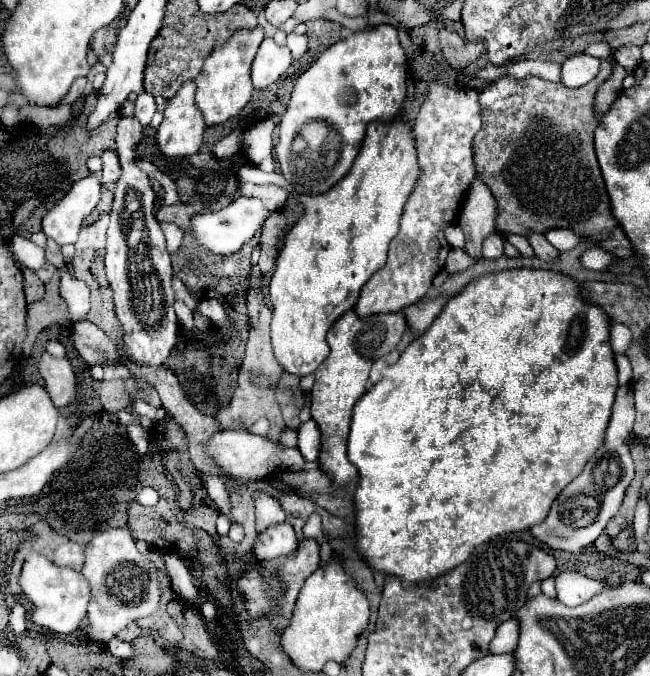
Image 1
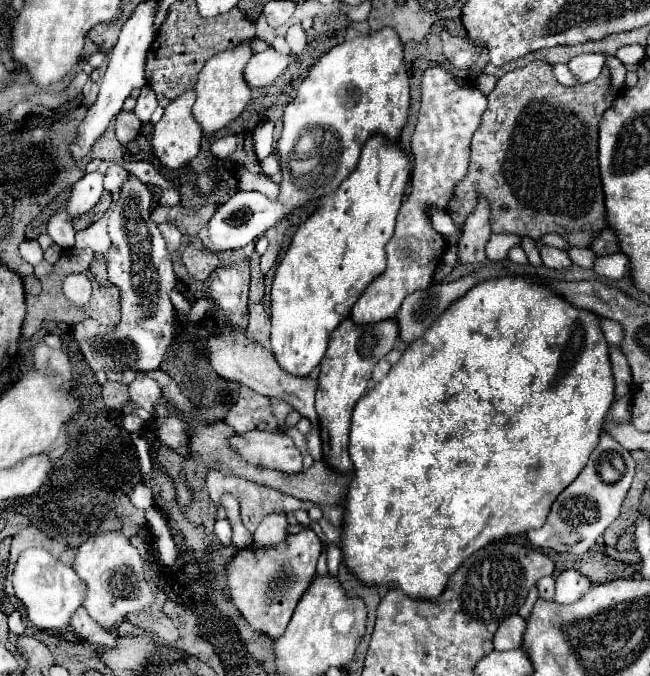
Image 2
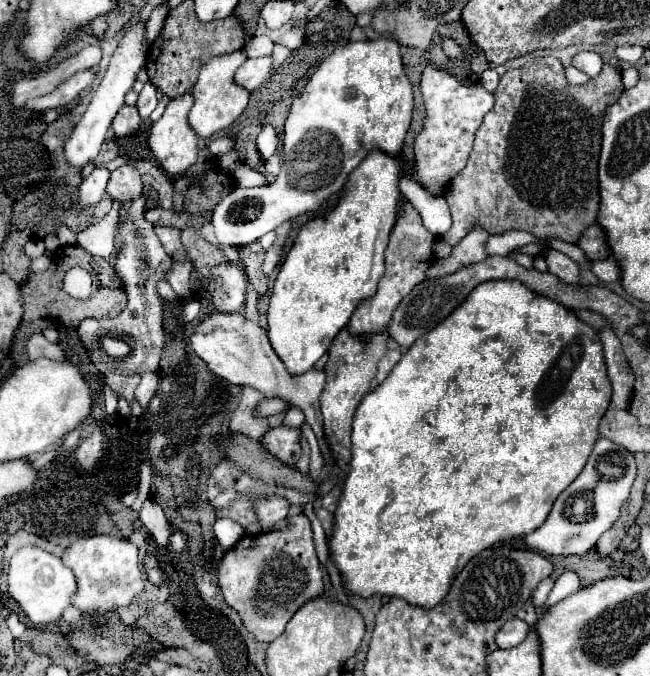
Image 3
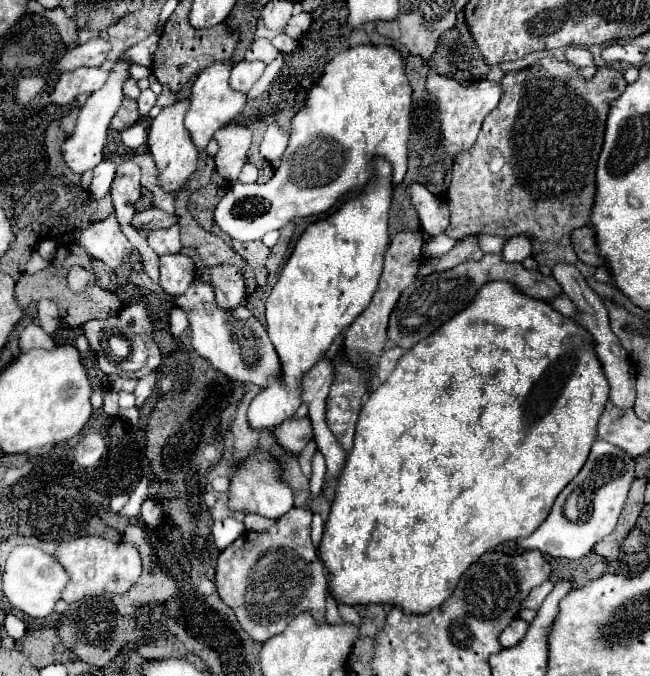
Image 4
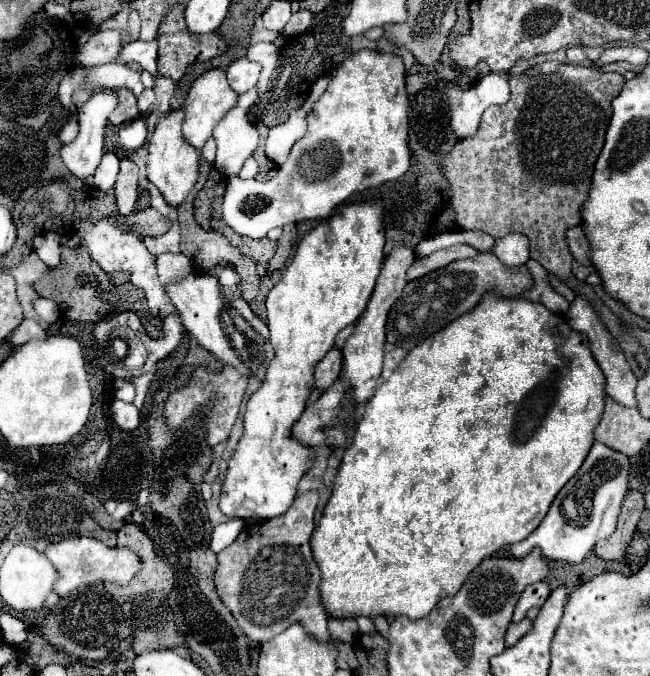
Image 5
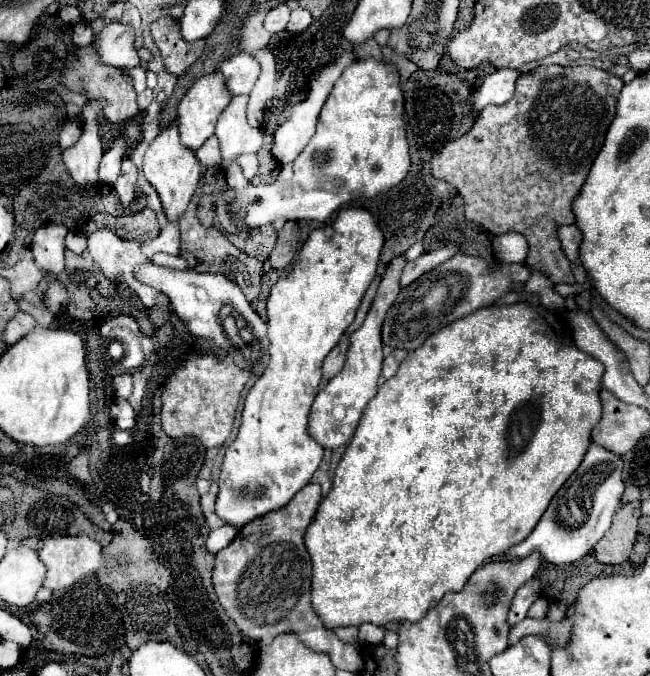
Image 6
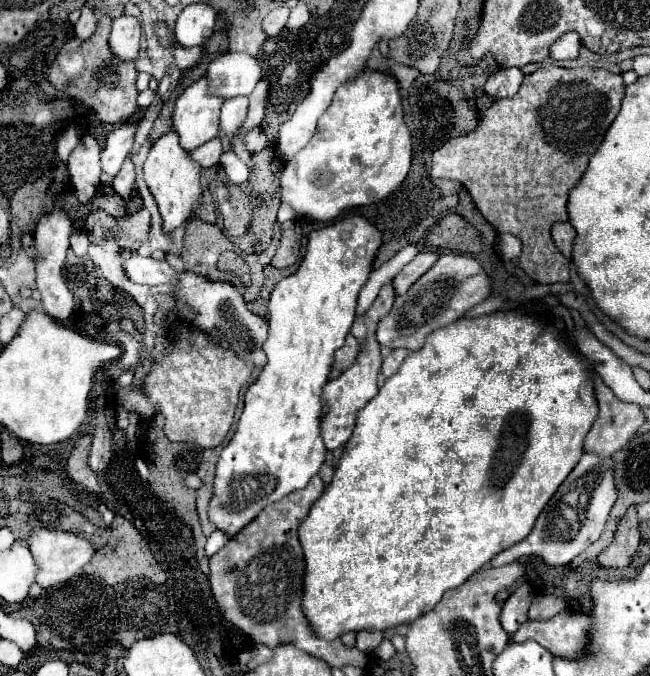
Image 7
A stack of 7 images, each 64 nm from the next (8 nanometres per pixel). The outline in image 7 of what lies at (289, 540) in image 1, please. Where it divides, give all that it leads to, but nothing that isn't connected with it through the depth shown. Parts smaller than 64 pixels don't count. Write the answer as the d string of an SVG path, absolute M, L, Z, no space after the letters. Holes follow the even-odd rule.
M360 214L344 216L334 224L310 234L300 268L292 276L280 280L272 290L268 302L268 340L264 344L268 364L262 368L258 380L246 390L244 412L238 420L236 434L224 446L216 464L214 494L208 516L216 528L226 530L230 536L236 536L268 504L280 502L290 492L304 488L320 470L326 456L326 446L318 428L318 418L322 412L322 386L328 382L334 350L344 346L344 338L350 332L358 294L368 282L380 244L382 234L368 222L368 218Z

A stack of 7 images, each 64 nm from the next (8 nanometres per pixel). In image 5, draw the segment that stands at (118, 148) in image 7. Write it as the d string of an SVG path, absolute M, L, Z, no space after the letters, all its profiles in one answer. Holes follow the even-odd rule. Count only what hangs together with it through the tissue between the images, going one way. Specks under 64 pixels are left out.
M106 154L100 162L100 166L96 168L96 174L94 174L94 186L100 190L100 192L108 192L112 190L114 182L116 182L116 174L118 174L118 156L116 154Z

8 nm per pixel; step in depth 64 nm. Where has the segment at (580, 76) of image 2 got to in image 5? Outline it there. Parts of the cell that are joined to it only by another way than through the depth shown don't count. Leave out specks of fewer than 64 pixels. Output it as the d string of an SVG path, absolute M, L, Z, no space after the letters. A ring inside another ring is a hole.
M572 46L566 50L566 58L570 64L584 64L588 60L588 56L584 54L584 50L580 46Z

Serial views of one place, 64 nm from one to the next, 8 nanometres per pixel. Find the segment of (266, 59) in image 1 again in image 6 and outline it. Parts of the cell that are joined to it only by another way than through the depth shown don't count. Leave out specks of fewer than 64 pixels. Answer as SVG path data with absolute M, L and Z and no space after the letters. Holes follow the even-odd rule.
M236 54L218 66L232 94L250 94L260 74L260 64L250 54Z

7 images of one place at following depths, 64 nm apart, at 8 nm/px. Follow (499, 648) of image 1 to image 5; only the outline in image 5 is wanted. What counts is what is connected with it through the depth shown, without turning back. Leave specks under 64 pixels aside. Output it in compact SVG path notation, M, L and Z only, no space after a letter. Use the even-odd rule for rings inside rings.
M524 618L520 622L512 622L506 630L506 646L514 646L530 630L530 626L532 626L532 620L528 620L528 618Z

